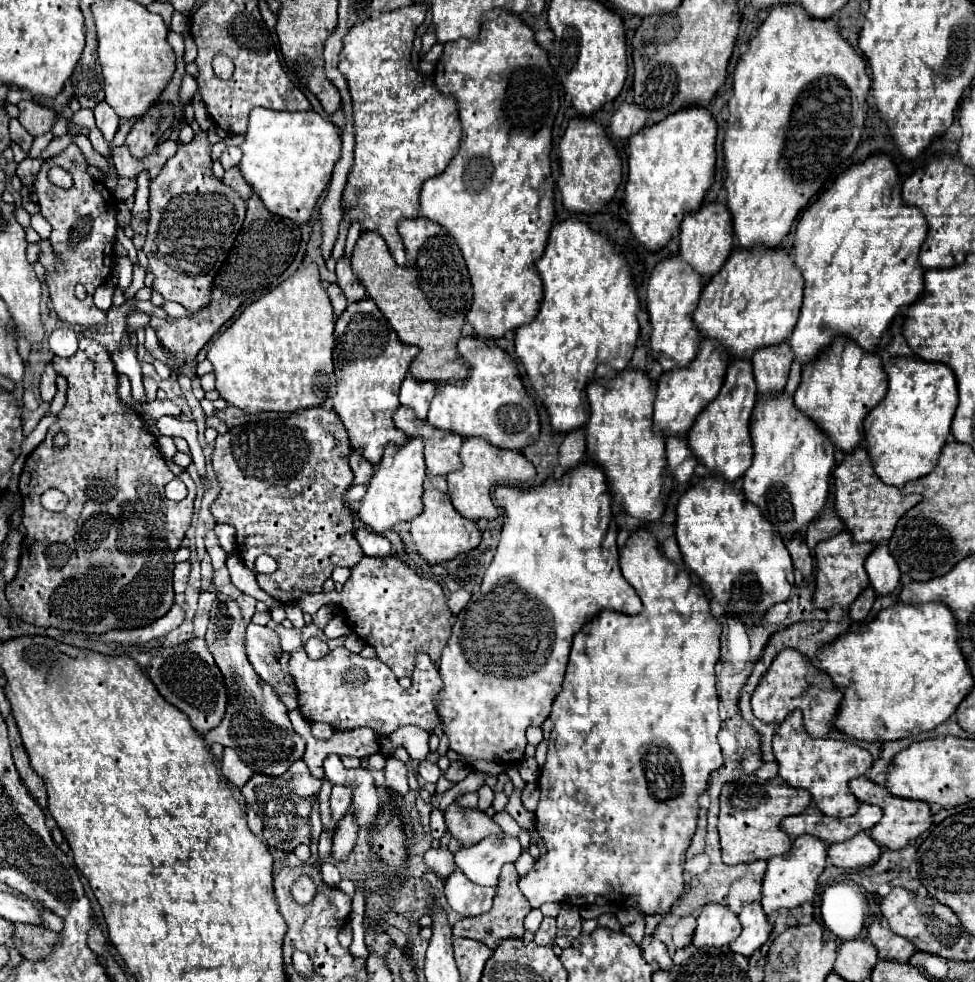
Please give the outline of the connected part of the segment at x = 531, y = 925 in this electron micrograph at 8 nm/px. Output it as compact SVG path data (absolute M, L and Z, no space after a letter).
M532 909L532 911L527 915L524 921L525 930L536 933L537 929L539 929L540 927L543 918L544 916L541 913L540 909Z

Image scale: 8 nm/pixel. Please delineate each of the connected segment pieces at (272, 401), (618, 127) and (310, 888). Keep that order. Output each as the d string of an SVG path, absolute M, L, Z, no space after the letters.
M317 265L297 269L279 287L251 303L231 327L211 339L207 347L207 359L213 363L217 375L219 395L233 407L245 413L259 411L283 411L293 413L321 405L325 399L335 395L335 373L333 373L333 327L335 315L329 303L327 291L321 287Z
M623 103L611 117L611 133L615 139L629 139L633 133L641 131L647 123L647 111L635 103Z
M303 875L303 877L297 879L297 883L291 887L291 893L293 893L293 899L297 899L297 903L305 905L305 903L309 903L309 901L313 899L313 895L315 895L315 883L313 883L307 875Z

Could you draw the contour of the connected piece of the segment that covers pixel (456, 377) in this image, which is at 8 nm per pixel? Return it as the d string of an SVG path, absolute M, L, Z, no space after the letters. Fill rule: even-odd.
M403 219L401 237L407 247L405 267L395 263L387 243L377 233L361 233L351 255L353 269L365 285L367 295L377 303L397 331L399 339L421 349L409 369L411 375L419 381L457 383L467 377L467 365L457 353L457 341L461 337L465 315L473 303L465 259L457 241L431 219Z

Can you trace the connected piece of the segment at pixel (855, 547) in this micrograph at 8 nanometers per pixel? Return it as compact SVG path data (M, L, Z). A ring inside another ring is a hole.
M847 531L817 543L815 547L815 555L817 555L817 573L815 573L815 581L817 581L817 589L813 595L813 605L817 609L831 609L833 605L841 605L841 607L849 607L857 595L869 587L869 577L867 571L863 567L867 555L873 551L875 543L853 543L851 535Z

